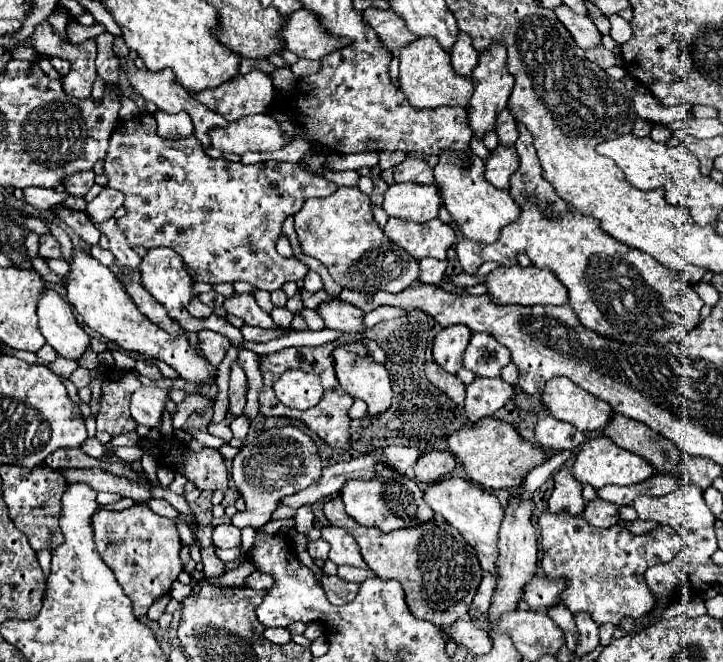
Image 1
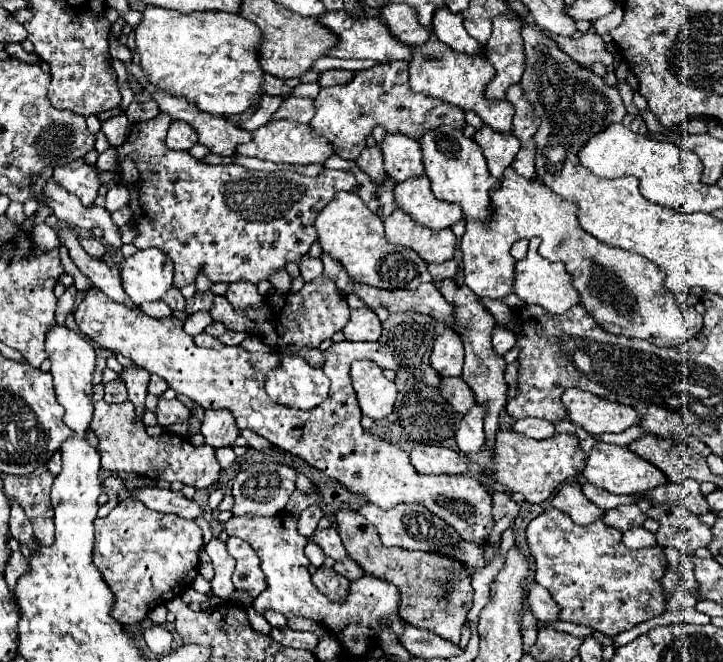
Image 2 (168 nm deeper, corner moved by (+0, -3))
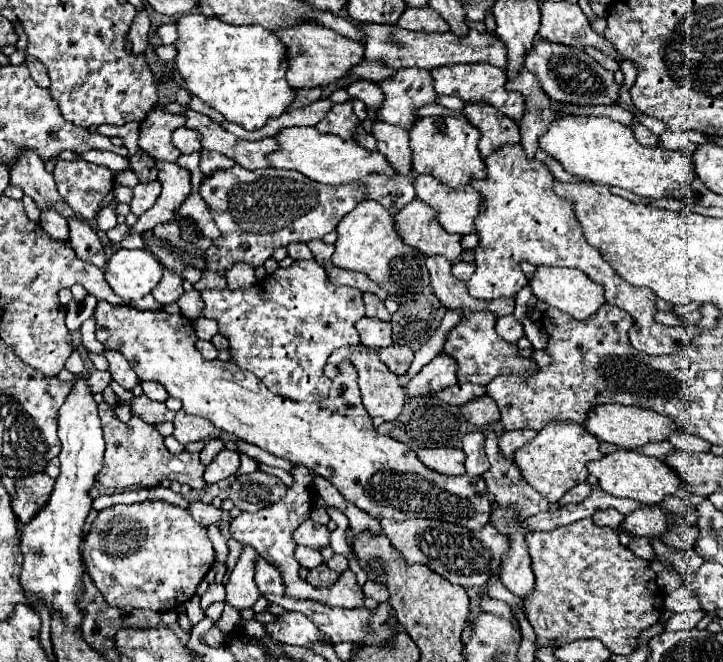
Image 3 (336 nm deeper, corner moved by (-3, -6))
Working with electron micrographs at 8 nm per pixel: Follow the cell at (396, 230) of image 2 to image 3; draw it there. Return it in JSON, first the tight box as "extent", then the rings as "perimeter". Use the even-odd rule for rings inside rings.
{"extent":[394,197,462,261],"perimeter":[[[418,197],[408,207],[404,207],[394,219],[402,239],[424,255],[442,255],[452,261],[462,253],[462,235],[448,233],[440,225],[436,209],[428,207],[428,203],[420,201]]]}

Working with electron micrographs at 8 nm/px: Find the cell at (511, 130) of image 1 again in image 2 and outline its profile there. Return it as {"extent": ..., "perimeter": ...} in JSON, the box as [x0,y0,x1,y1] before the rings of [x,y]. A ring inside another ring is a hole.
{"extent":[409,40,513,132],"perimeter":[[[429,40],[417,46],[417,58],[409,62],[409,84],[413,92],[455,104],[465,112],[473,110],[489,128],[497,132],[511,132],[513,106],[507,100],[487,100],[483,96],[483,90],[491,78],[493,66],[485,58],[465,58],[465,54],[449,50],[449,46],[443,46],[441,50],[439,40]]]}

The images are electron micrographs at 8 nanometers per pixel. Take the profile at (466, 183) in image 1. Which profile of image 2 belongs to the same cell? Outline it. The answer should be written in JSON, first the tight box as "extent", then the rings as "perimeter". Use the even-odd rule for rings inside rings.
{"extent":[421,126,499,224],"perimeter":[[[441,126],[437,130],[429,130],[421,138],[421,150],[423,150],[423,164],[425,174],[431,180],[433,194],[443,202],[459,204],[463,210],[465,220],[477,220],[489,224],[493,218],[493,202],[491,202],[491,190],[499,184],[497,178],[491,178],[481,148],[475,140],[463,136],[463,132]]]}

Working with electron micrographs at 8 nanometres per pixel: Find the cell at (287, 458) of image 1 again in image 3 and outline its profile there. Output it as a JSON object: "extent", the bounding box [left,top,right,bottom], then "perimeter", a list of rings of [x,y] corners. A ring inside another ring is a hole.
{"extent":[230,469,286,511],"perimeter":[[[260,469],[250,475],[236,477],[234,485],[230,487],[230,499],[240,511],[260,511],[266,505],[280,501],[286,493],[286,485]]]}

